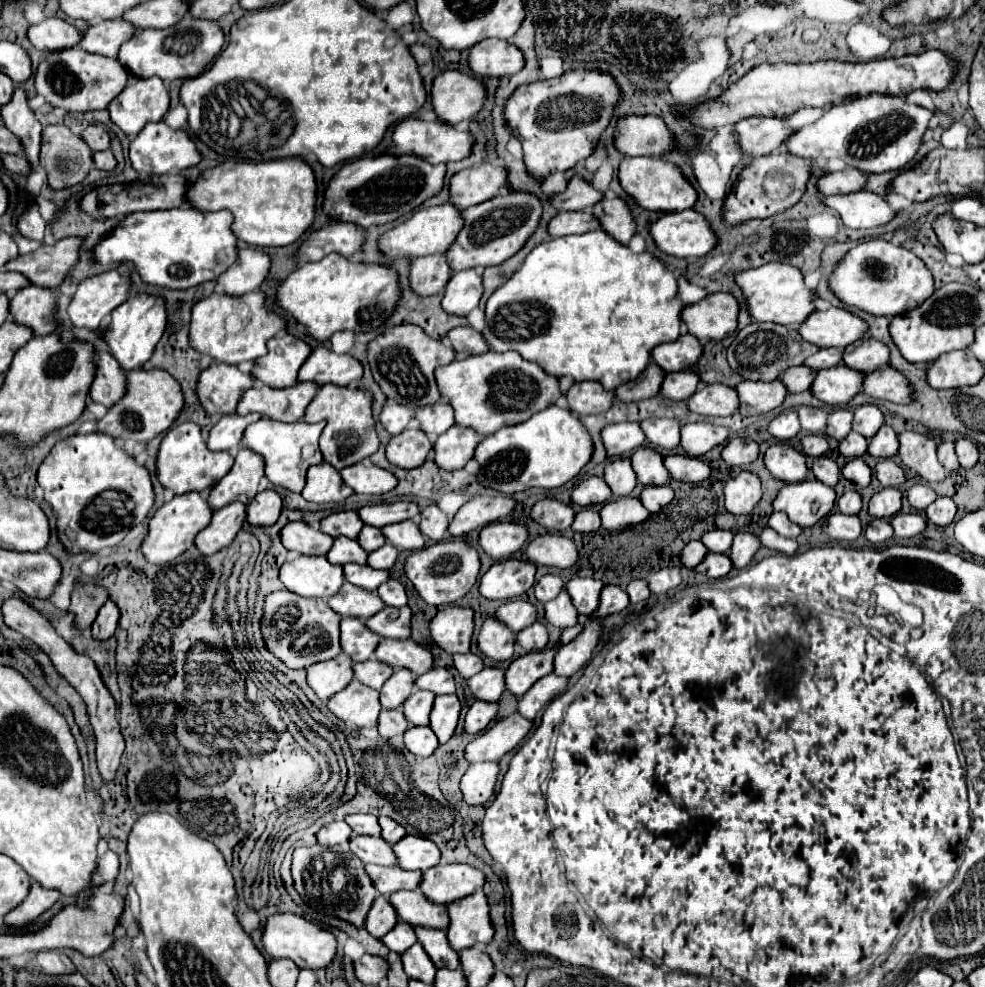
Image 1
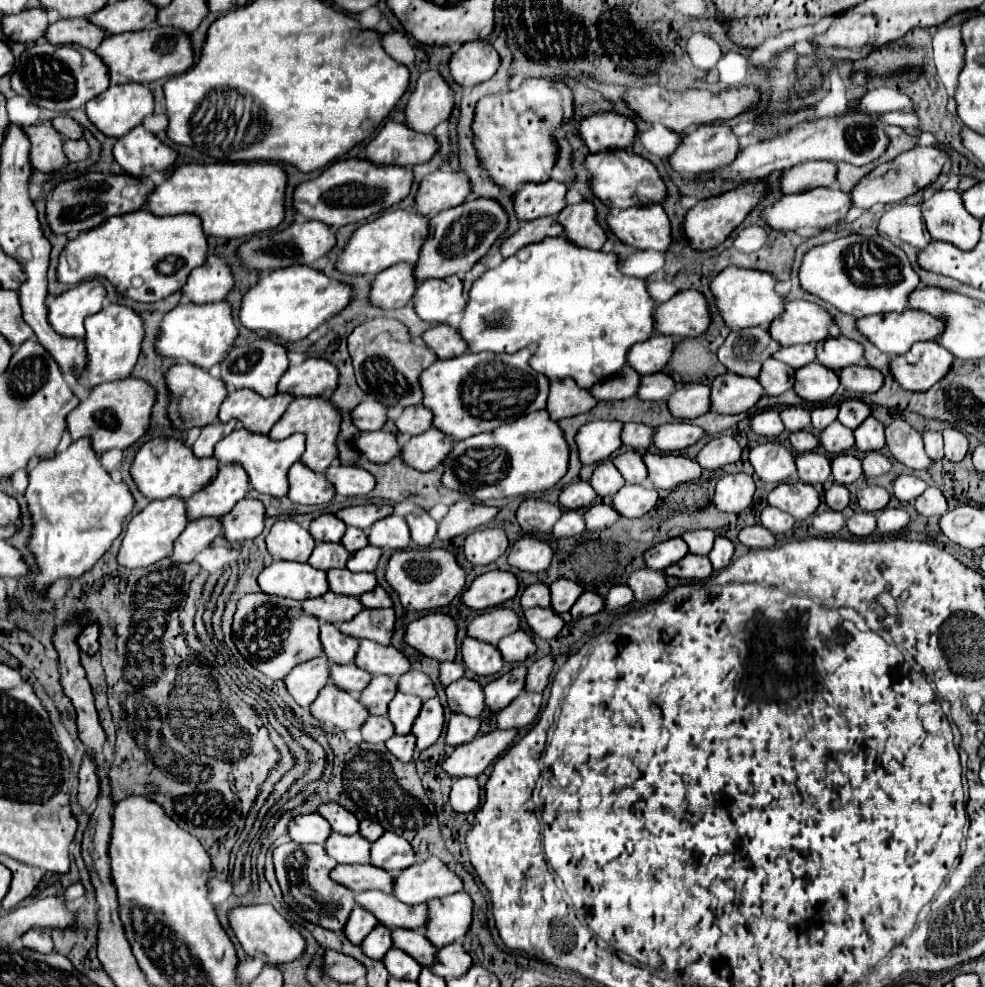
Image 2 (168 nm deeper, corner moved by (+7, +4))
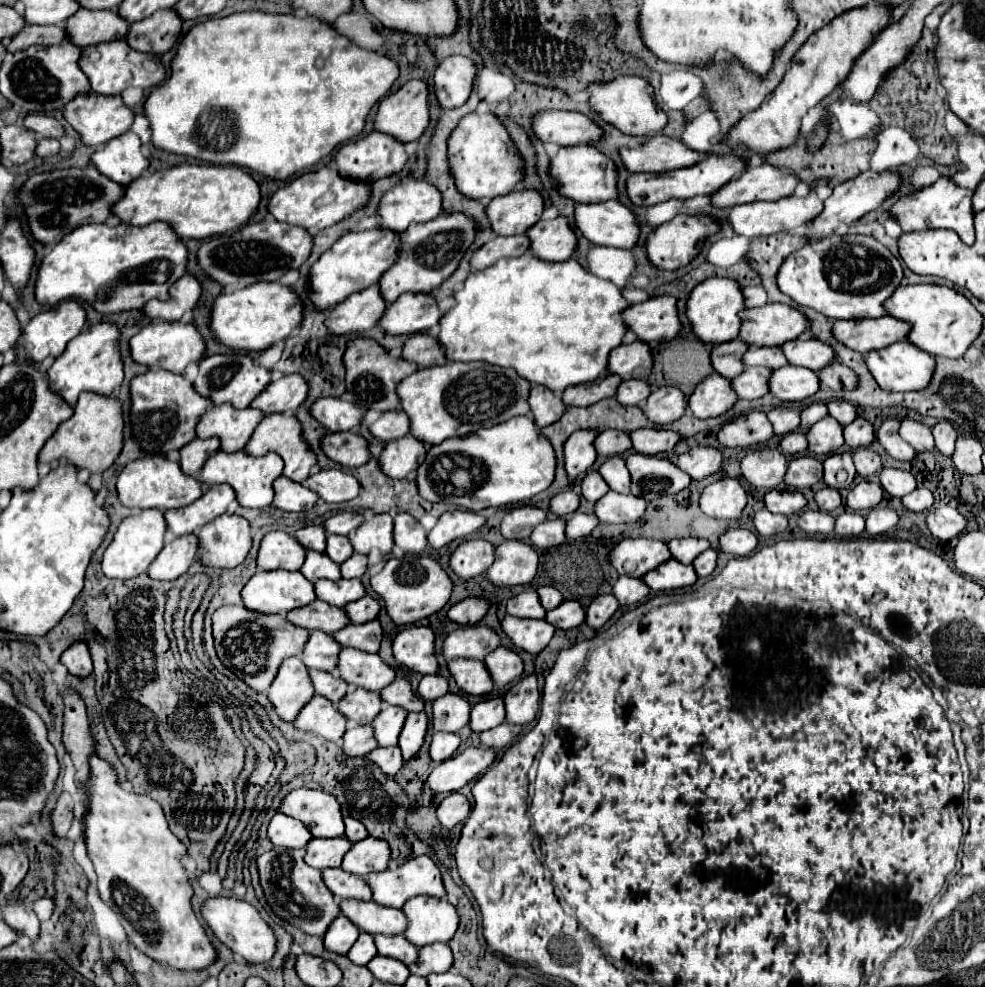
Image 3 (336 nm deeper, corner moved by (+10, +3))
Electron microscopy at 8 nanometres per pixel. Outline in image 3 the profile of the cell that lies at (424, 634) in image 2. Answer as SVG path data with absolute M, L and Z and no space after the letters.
M407 626L393 640L395 658L407 668L421 674L437 674L435 634L429 626Z

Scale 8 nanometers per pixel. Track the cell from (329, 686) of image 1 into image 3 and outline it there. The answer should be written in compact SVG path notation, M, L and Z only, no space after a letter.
M287 658L269 688L269 700L273 702L281 720L293 722L299 710L313 698L313 682L309 668L301 658Z

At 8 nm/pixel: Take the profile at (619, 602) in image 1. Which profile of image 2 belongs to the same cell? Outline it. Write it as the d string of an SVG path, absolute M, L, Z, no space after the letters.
M584 591L578 601L572 605L570 609L570 615L574 621L582 619L582 617L588 617L588 615L594 615L598 611L604 609L604 599L598 595L598 593L592 593L592 591Z

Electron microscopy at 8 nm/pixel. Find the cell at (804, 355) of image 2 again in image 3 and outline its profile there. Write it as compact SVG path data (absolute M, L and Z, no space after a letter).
M749 348L749 354L745 354L745 366L769 366L769 368L783 368L789 360L785 358L781 348Z

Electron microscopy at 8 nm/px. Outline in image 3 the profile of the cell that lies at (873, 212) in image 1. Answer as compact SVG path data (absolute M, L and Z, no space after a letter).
M809 190L805 196L787 196L775 202L753 202L753 204L741 204L735 206L729 214L729 222L733 224L733 230L743 236L769 236L783 230L793 230L799 226L805 226L807 222L813 222L817 214L821 214L823 202L817 198L813 190Z

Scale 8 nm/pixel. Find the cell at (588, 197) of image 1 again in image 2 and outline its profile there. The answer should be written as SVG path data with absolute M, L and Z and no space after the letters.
M560 181L526 183L514 193L514 213L520 221L538 217L556 217L566 207L566 185Z

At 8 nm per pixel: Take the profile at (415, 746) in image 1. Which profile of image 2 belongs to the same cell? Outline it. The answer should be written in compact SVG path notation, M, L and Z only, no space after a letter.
M394 735L392 739L386 741L386 749L388 749L394 757L398 757L400 761L408 763L408 761L412 759L412 753L414 753L414 741L416 741L416 739L414 739L412 735L406 735L406 737Z

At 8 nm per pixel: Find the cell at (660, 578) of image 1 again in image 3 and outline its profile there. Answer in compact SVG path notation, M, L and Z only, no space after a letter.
M619 576L619 580L613 586L613 594L619 600L621 606L631 606L631 604L643 604L649 596L649 586L641 578L629 578L629 576Z

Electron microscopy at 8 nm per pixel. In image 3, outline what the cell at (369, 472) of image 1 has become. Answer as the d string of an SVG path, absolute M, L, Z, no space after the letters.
M331 468L321 470L307 478L307 486L319 494L325 502L347 502L353 500L361 492L361 484L349 472Z

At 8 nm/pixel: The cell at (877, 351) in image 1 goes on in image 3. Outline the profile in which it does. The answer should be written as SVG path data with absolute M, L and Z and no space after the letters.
M797 338L793 342L785 342L783 350L791 364L805 366L815 372L835 362L835 350L817 338Z

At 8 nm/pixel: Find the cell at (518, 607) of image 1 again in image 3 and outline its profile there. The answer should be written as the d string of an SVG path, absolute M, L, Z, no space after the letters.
M461 626L453 630L443 644L443 654L451 658L477 658L483 660L485 654L495 650L501 644L499 634L489 626Z

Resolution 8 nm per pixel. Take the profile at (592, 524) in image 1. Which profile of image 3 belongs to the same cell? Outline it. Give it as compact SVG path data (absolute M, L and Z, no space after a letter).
M563 518L541 522L531 534L533 546L535 548L551 548L551 546L563 544L565 542L565 526L567 526L567 522Z

